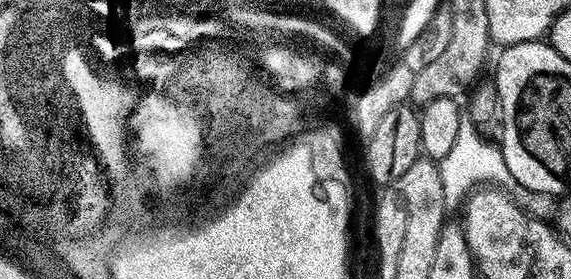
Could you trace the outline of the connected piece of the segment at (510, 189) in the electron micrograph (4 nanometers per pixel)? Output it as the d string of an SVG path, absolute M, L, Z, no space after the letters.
M461 112L460 130L457 131L456 142L453 148L446 155L445 159L439 162L438 168L443 187L444 207L447 211L458 210L468 193L474 188L482 185L500 188L507 193L517 204L526 209L538 209L543 201L544 194L530 192L523 185L517 183L517 179L509 172L509 167L505 164L502 148L492 140L485 138L476 129L468 112Z

